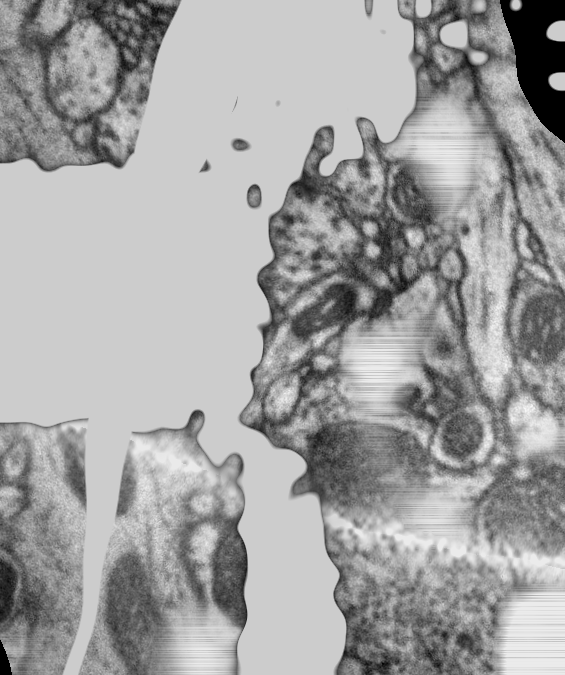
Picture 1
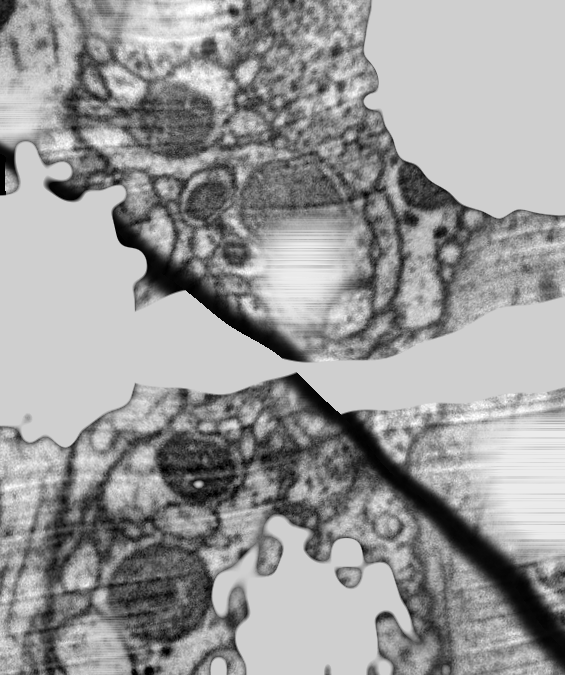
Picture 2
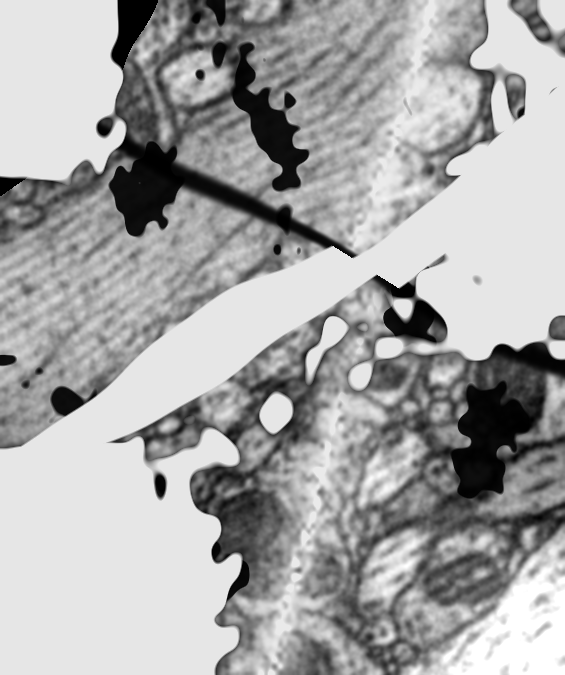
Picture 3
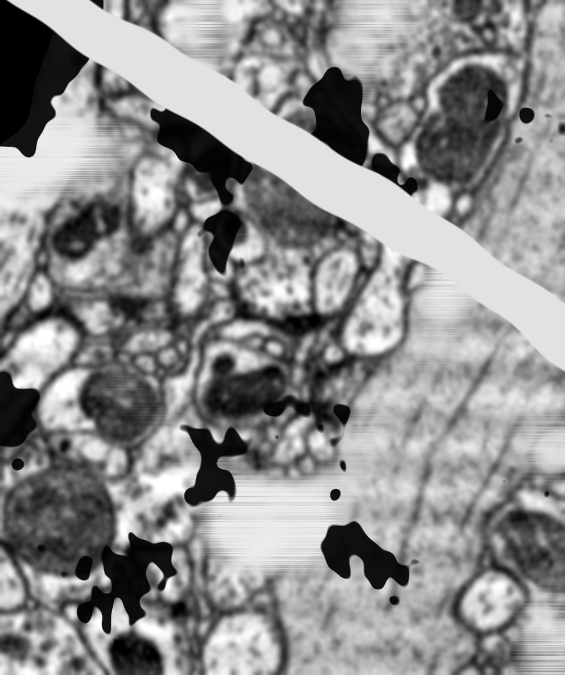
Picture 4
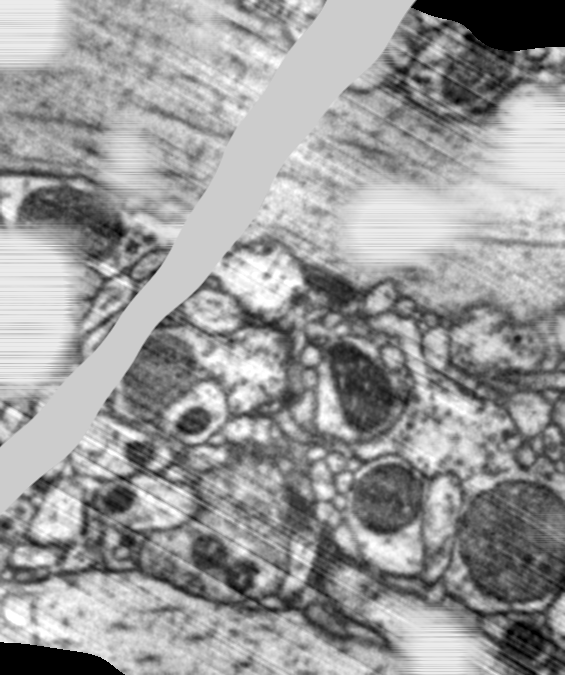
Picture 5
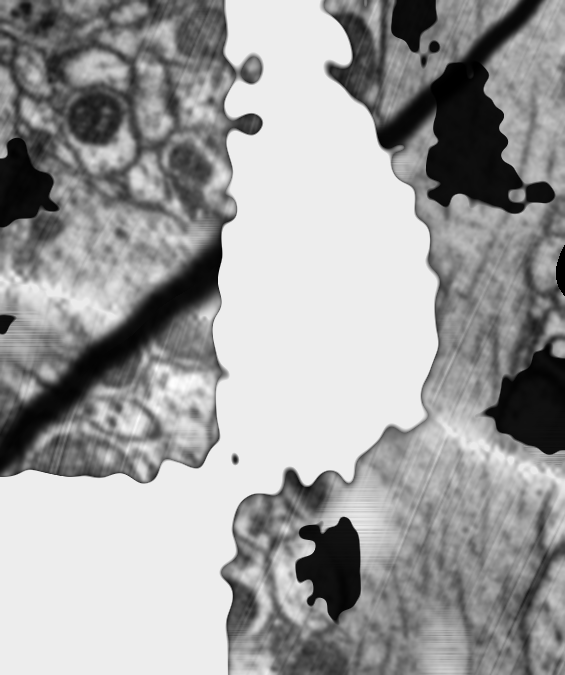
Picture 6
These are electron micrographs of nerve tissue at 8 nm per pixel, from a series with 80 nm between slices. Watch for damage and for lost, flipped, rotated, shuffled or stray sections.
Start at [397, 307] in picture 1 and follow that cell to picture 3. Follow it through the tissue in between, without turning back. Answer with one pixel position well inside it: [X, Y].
[401, 452]

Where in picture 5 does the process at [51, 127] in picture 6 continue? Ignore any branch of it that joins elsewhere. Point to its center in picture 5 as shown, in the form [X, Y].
[79, 556]

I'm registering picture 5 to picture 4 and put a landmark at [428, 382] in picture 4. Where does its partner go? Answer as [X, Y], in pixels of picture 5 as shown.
[310, 202]

